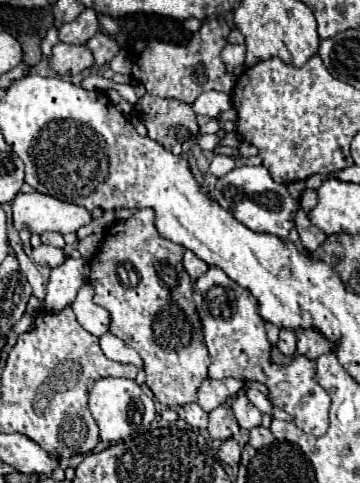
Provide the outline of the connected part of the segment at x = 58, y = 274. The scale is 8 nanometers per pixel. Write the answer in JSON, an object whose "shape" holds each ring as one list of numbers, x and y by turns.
{"shape":[[68,257,62,265,54,267,48,281,48,291,44,299,44,307,48,311,60,311,70,305,78,293,78,289,88,283,90,265,84,259]]}

